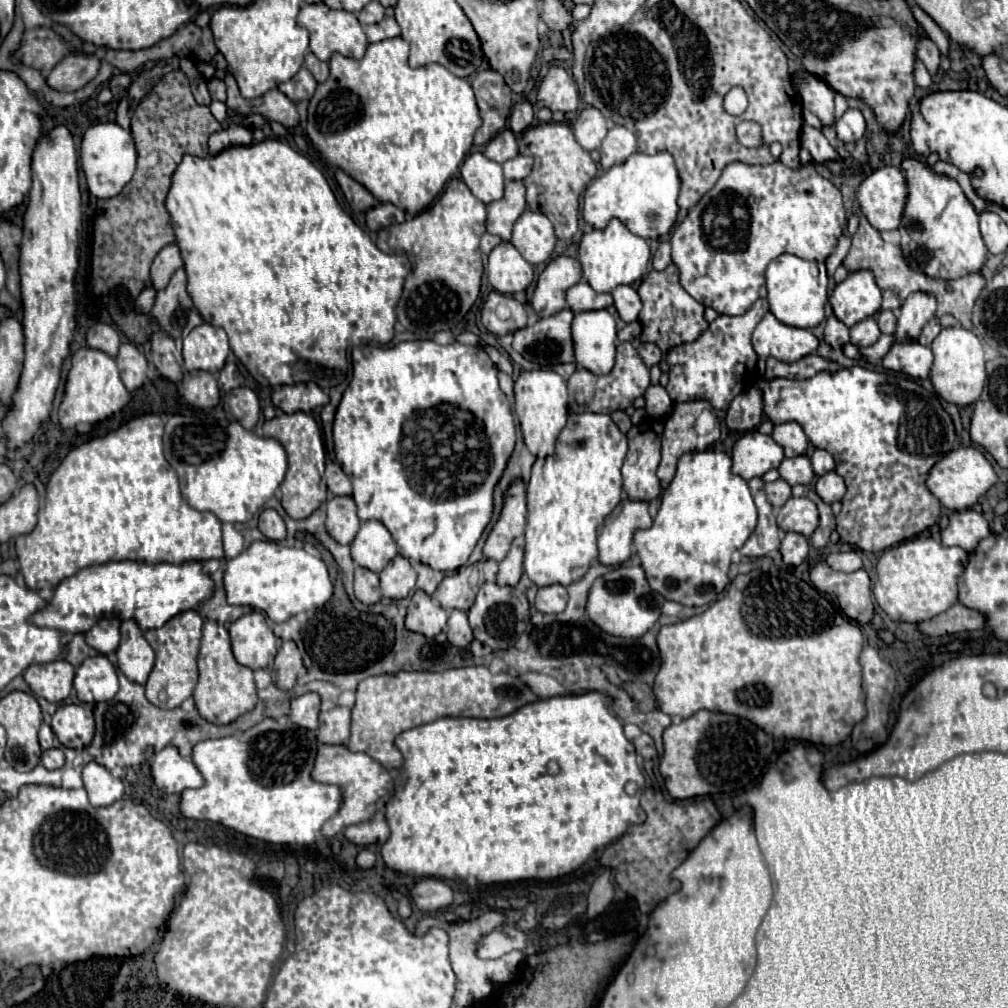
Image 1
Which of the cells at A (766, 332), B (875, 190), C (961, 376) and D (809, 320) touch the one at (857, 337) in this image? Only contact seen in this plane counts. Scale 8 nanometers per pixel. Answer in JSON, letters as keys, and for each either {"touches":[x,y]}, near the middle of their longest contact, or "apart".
{"A":"apart","B":"apart","C":"apart","D":"apart"}

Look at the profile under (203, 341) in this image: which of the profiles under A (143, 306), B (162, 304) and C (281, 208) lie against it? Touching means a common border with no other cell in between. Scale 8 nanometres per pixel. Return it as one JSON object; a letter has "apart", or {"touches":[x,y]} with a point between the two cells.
{"A":"apart","B":{"touches":[190,331]},"C":{"touches":[223,331]}}

